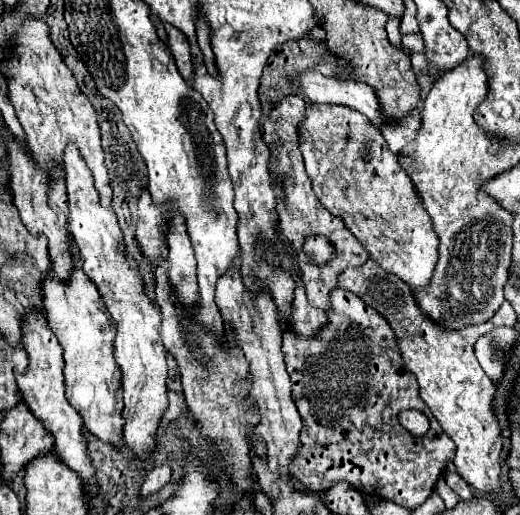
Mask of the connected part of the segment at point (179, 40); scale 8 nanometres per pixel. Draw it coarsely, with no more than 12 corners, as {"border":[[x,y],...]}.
{"border":[[163,23],[177,69],[193,79],[189,39],[181,29]]}

